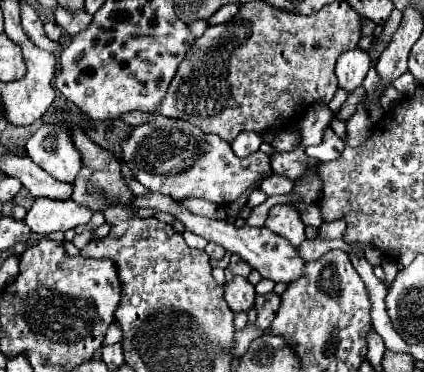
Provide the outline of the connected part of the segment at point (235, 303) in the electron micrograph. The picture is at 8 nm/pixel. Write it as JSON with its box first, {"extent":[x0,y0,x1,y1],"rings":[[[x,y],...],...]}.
{"extent":[223,275,255,311],"rings":[[[235,275],[229,283],[225,283],[223,297],[231,311],[247,311],[255,303],[255,287],[245,277]]]}

